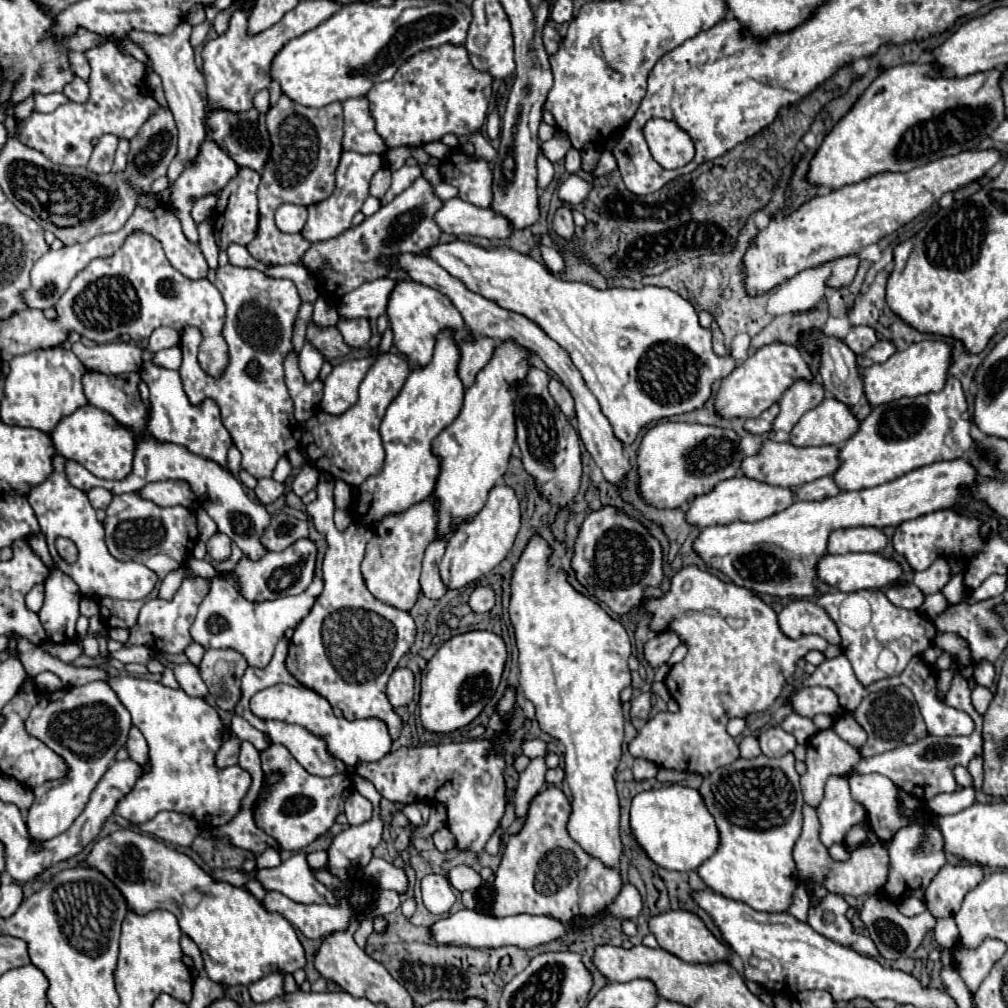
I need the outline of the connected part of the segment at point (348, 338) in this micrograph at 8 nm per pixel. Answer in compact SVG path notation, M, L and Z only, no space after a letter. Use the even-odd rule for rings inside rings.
M339 319L337 327L339 327L345 343L353 349L365 347L369 337L371 337L371 325L369 325L367 319L351 319L351 321Z

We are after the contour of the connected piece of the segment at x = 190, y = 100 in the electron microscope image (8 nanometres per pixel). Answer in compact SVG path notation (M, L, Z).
M183 21L173 33L169 35L151 35L145 31L129 31L129 37L135 39L135 43L143 45L143 49L147 51L151 69L163 79L163 89L165 89L165 99L169 103L169 109L175 117L177 129L179 129L179 147L177 147L177 155L169 165L167 177L171 181L175 181L185 167L189 167L193 163L193 159L199 157L201 147L205 143L205 127L201 123L203 115L205 115L205 103L203 103L203 91L205 91L205 79L203 75L197 71L195 61L193 61L193 47L189 43L191 37L191 25L187 21Z

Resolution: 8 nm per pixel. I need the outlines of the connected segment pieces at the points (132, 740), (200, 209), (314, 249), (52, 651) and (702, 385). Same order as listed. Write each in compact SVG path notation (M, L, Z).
M133 727L129 731L127 751L129 751L129 757L133 761L137 761L139 765L145 767L145 771L149 771L149 767L151 767L151 763L149 763L149 747L147 747L147 741L145 741L145 737L141 735L141 731L137 727Z
M209 193L209 195L203 195L203 197L193 205L193 209L191 209L191 217L193 217L195 225L203 223L203 221L205 221L205 217L213 213L215 203L217 203L217 195Z
M421 175L411 187L407 187L401 195L397 195L389 205L381 207L375 215L365 219L359 227L351 227L335 239L313 243L307 255L303 255L303 263L309 271L323 267L321 273L323 289L333 293L329 295L331 299L341 299L345 293L353 291L355 287L387 275L389 269L379 267L375 263L377 255L397 253L397 251L423 253L427 247L431 247L431 243L437 243L441 237L441 229L435 221L435 213L441 207L443 201L435 195L433 185Z
M47 641L47 643L41 645L41 649L43 649L47 655L61 659L63 663L71 663L73 659L77 659L77 657L83 653L81 643L59 643L59 645L55 645L55 643Z
M451 241L433 245L427 255L457 277L469 291L495 301L499 307L525 315L537 323L553 341L557 341L579 369L587 389L599 401L601 413L609 419L615 437L623 445L631 445L639 431L651 421L689 413L701 409L711 397L715 381L721 381L735 369L731 357L717 357L711 347L711 329L701 327L697 311L679 293L667 287L643 287L643 289L595 289L583 283L571 283L555 277L539 261L523 255L511 247L481 247L469 241Z

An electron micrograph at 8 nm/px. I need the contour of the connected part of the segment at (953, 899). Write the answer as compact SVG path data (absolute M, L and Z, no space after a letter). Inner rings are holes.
M945 863L941 867L939 885L927 887L927 909L933 917L953 917L967 891L977 887L983 881L985 873L981 865L965 863L965 865L951 865Z

